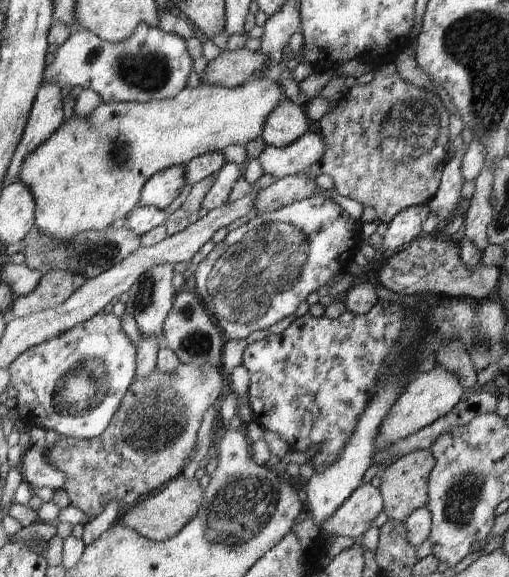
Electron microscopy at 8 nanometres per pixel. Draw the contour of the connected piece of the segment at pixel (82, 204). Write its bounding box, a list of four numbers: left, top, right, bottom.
[17,77,288,242]

